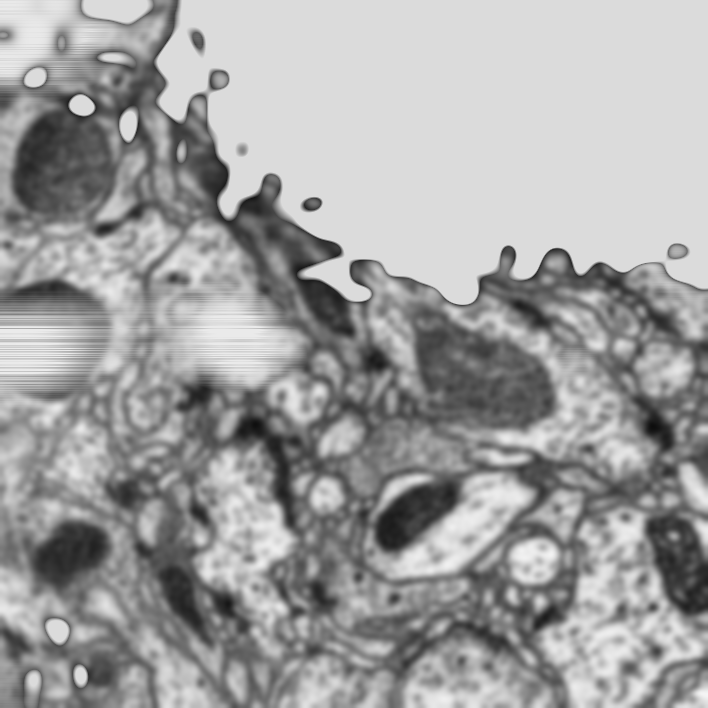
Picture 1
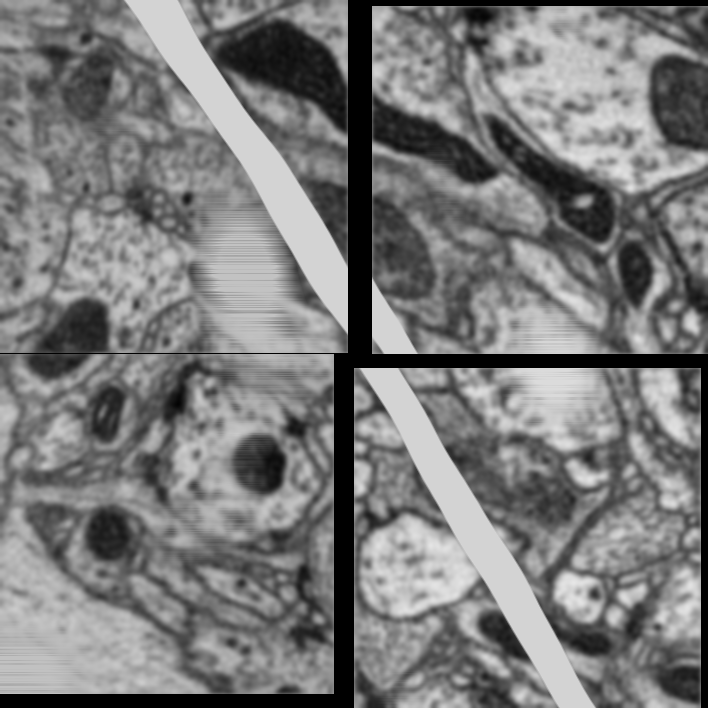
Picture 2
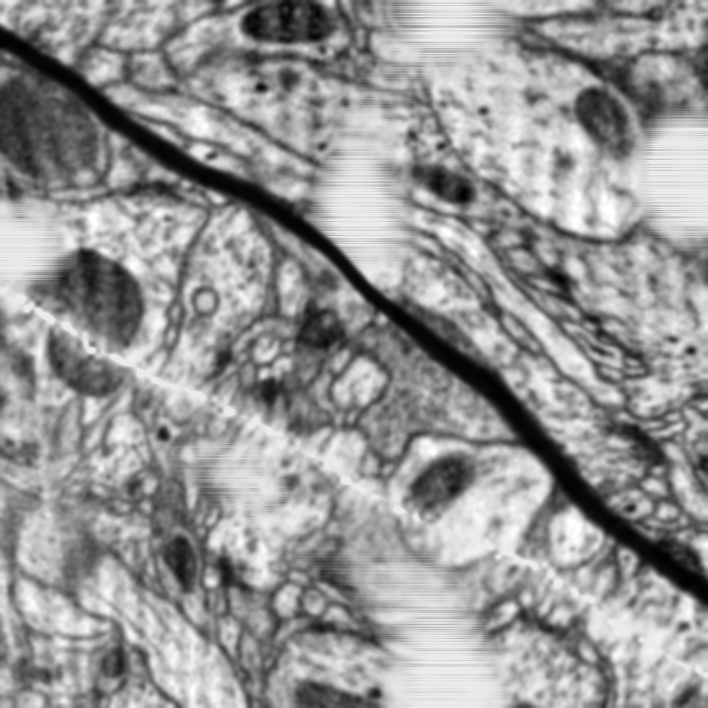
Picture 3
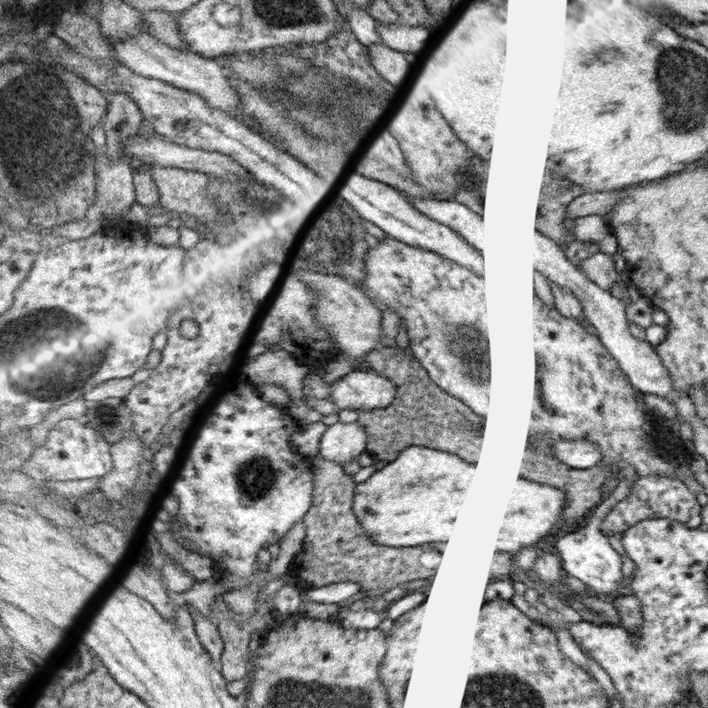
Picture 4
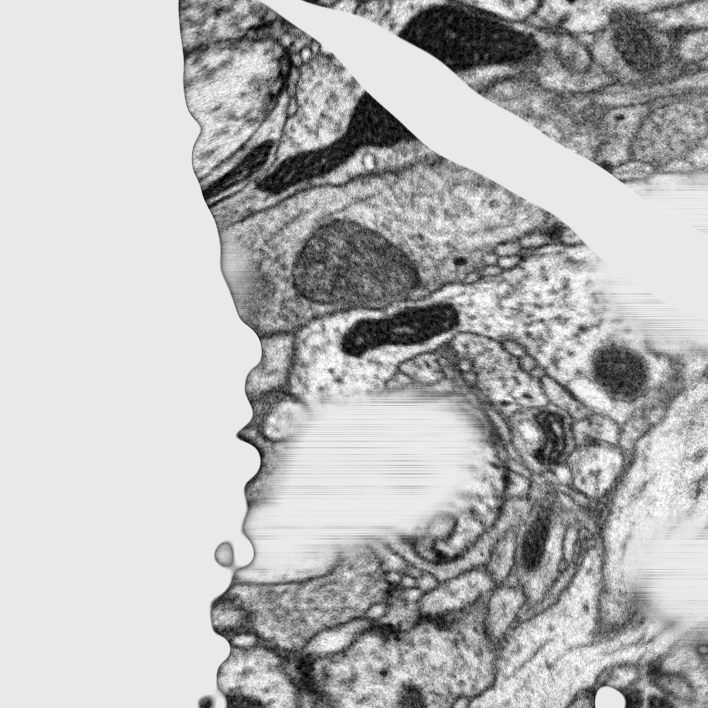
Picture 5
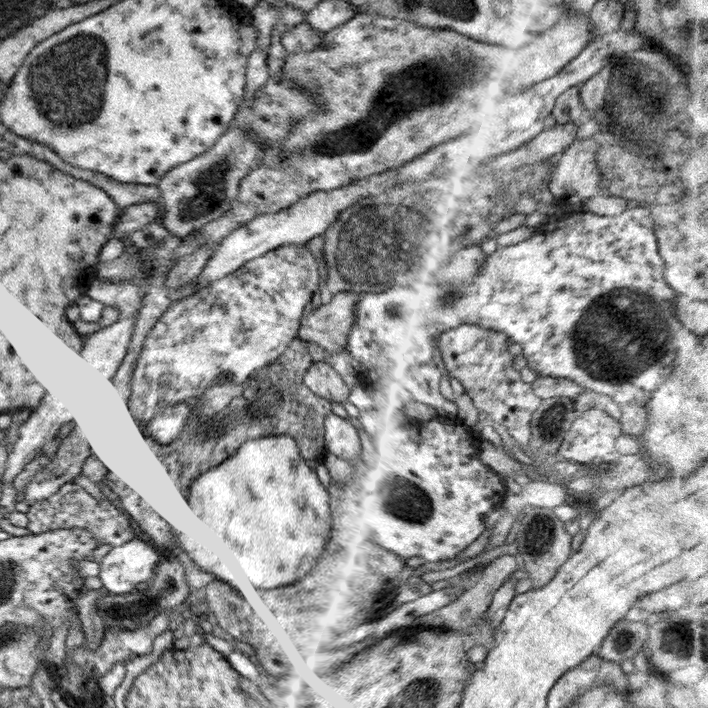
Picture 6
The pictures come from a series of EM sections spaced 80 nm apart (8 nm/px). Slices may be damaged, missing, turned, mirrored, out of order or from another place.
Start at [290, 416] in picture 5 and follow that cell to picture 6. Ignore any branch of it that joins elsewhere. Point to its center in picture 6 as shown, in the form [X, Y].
[321, 378]

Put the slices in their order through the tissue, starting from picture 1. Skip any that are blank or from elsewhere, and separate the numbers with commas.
1, 3, 4, 6, 2, 5

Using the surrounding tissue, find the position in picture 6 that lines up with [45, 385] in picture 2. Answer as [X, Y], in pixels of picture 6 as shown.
[622, 382]

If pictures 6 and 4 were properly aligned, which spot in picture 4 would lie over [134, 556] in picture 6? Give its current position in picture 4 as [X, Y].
[591, 552]

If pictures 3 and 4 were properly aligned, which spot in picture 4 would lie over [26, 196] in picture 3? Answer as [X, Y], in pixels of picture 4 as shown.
[12, 235]

